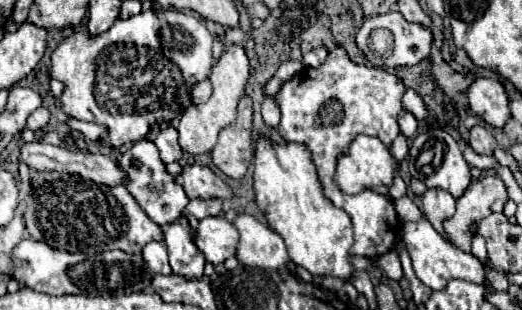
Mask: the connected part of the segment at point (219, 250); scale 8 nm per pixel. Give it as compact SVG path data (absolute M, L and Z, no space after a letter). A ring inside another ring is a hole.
M209 216L197 224L197 244L201 244L207 262L215 266L235 256L237 242L239 242L237 228L223 216Z

